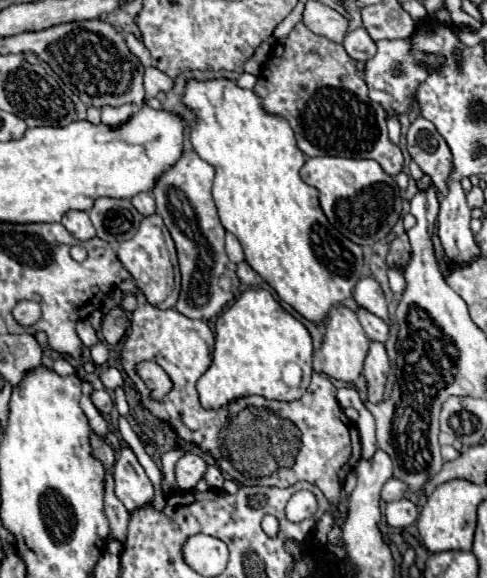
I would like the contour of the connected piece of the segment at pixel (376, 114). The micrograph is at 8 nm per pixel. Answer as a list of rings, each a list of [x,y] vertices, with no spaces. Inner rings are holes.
[[[303,22],[275,44],[253,92],[261,98],[261,106],[267,114],[283,116],[289,122],[303,154],[371,158],[379,162],[389,176],[401,172],[403,154],[399,146],[389,142],[385,112],[369,100],[355,60],[341,44],[325,36],[315,36]]]

